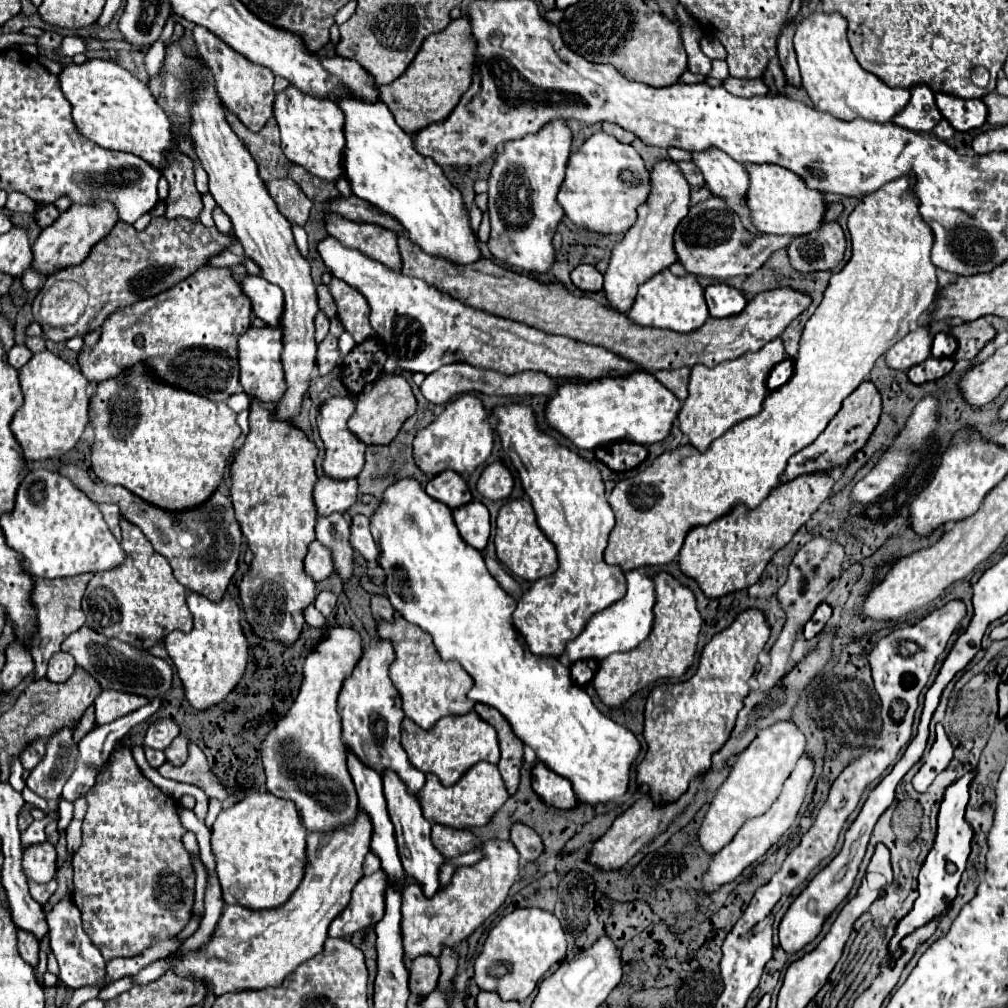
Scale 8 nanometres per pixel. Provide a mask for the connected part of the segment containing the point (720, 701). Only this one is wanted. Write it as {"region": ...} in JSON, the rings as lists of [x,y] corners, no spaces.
{"region":[[[743,611],[727,629],[713,635],[703,647],[699,667],[689,681],[657,685],[645,705],[645,739],[649,751],[637,767],[637,781],[649,785],[655,801],[673,801],[687,791],[693,777],[707,771],[713,753],[729,739],[743,699],[749,693],[749,679],[755,673],[757,655],[769,639],[769,625],[763,613]]]}

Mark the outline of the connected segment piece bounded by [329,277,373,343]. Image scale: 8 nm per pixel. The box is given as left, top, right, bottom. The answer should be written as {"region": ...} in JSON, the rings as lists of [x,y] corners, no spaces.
{"region":[[[337,277],[331,281],[329,291],[335,297],[337,317],[345,331],[349,331],[357,343],[373,335],[373,329],[369,325],[369,305],[363,295],[359,295],[357,289],[351,289],[351,285],[339,281]]]}

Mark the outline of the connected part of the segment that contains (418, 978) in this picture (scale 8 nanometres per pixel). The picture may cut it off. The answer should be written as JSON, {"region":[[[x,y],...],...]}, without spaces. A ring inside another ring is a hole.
{"region":[[[419,955],[415,961],[409,961],[407,969],[409,969],[409,985],[413,995],[425,997],[437,987],[437,979],[439,979],[437,957]]]}

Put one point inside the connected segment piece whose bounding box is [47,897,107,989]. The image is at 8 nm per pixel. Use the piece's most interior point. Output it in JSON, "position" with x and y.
{"position":[81,964]}

